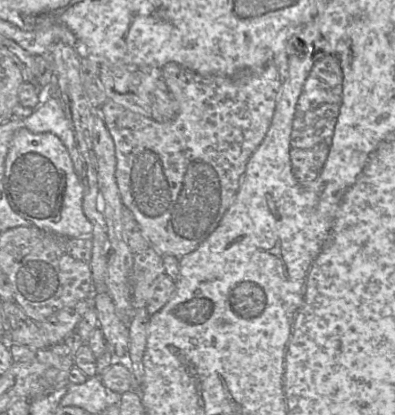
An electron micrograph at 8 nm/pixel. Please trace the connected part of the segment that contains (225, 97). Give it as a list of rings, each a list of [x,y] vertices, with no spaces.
[[[175,62],[165,64],[162,67],[162,71],[164,86],[170,86],[170,92],[165,94],[177,106],[175,119],[166,123],[157,122],[149,116],[132,112],[113,101],[109,101],[101,107],[101,114],[115,146],[115,180],[122,203],[132,212],[142,236],[151,247],[161,255],[172,255],[179,259],[195,250],[217,228],[225,212],[233,202],[246,171],[248,161],[265,138],[270,127],[277,97],[281,89],[282,77],[278,67],[273,63],[269,63],[261,69],[239,73],[232,77],[201,75]]]

